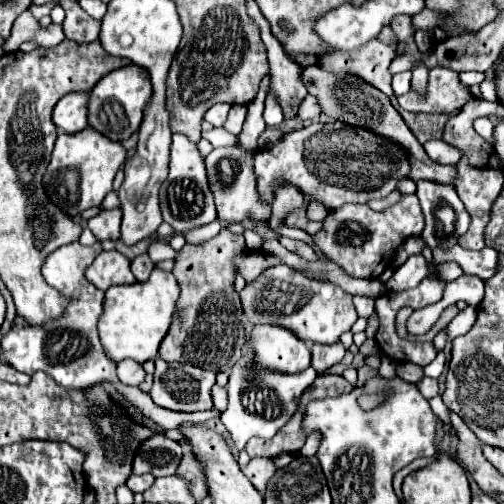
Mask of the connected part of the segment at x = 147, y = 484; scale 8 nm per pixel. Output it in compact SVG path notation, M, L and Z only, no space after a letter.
M133 474L129 480L127 480L127 486L133 490L133 492L145 492L145 490L149 490L151 486L153 486L153 482L155 482L155 478L153 478L153 474L145 474L145 476L137 476L137 474Z

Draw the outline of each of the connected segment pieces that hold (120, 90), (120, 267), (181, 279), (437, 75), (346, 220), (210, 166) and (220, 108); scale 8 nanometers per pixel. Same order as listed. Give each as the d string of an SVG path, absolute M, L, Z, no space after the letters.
M129 64L119 70L113 70L105 78L101 78L97 86L91 90L89 126L111 140L129 138L133 132L139 130L145 116L145 106L149 104L151 94L153 94L153 86L149 80L149 72L145 68Z
M103 250L87 268L87 280L99 290L107 290L117 284L137 282L129 270L129 260L117 250Z
M223 228L215 238L203 244L185 244L173 268L181 288L175 306L173 326L161 342L159 356L167 362L185 362L213 372L229 372L241 356L243 346L243 308L233 290L233 254L247 250L243 234L231 234Z
M435 66L429 70L429 82L425 94L409 90L407 94L399 96L397 102L403 110L409 112L455 114L473 98L477 100L477 96L471 94L469 86L461 84L459 74L455 70Z
M403 196L403 200L383 212L371 210L367 204L345 204L341 210L331 210L325 218L323 230L313 236L319 250L339 264L353 278L379 278L395 258L397 248L425 226L417 196Z
M215 148L207 158L207 178L209 186L215 196L215 206L217 206L217 218L221 222L243 222L243 220L269 220L271 208L261 204L257 198L255 190L255 178L253 178L253 152L243 150L243 148Z
M215 104L215 106L211 106L209 110L207 110L207 114L205 114L205 120L209 122L209 124L213 124L215 128L221 128L223 124L225 124L225 120L227 120L227 114L229 114L229 104Z

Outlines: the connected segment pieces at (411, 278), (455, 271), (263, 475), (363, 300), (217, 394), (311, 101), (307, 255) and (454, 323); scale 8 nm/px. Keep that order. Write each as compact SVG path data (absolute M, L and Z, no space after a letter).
M413 254L407 258L407 262L403 266L399 266L395 270L395 274L391 276L391 280L387 280L387 290L407 290L407 288L415 288L423 278L427 278L429 268L427 268L427 260L423 258L423 254Z
M445 262L439 266L439 270L441 270L441 278L445 278L445 282L451 282L463 275L463 270L459 268L457 262Z
M253 458L245 468L241 468L243 474L251 480L251 484L259 490L265 492L269 478L275 474L275 464L269 458Z
M355 296L353 298L353 304L357 311L357 314L361 316L361 318L369 318L371 314L373 314L373 298L367 298L367 296Z
M215 384L213 390L211 390L211 394L213 394L213 404L215 404L215 408L217 408L219 412L223 412L223 410L227 408L227 390Z
M305 96L305 100L298 110L298 116L301 120L312 120L315 118L315 114L321 112L321 106L319 106L319 100L315 96Z
M279 238L279 242L287 248L287 250L291 250L291 252L295 252L295 254L299 254L301 258L305 258L305 260L317 260L317 254L313 252L313 248L311 246L307 246L305 242L301 242L301 240L291 240L291 238Z
M467 306L463 312L459 312L447 326L447 332L449 332L449 340L465 334L475 322L475 308L473 306Z

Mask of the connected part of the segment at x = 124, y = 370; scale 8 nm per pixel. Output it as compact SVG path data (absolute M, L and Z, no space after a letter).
M121 360L117 364L117 376L123 384L129 386L139 386L145 380L145 370L139 362L131 362L131 360Z

